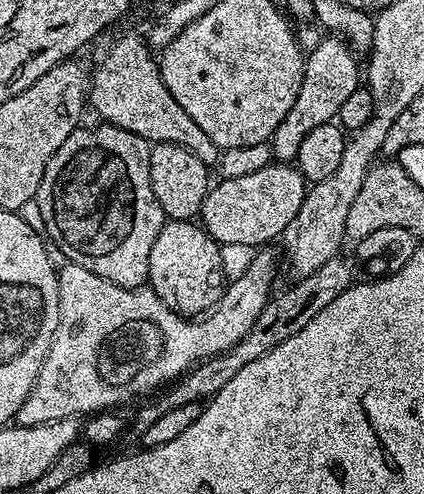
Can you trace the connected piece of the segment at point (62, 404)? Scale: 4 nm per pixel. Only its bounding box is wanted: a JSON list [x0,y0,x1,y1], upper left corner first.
[17,246,278,426]

